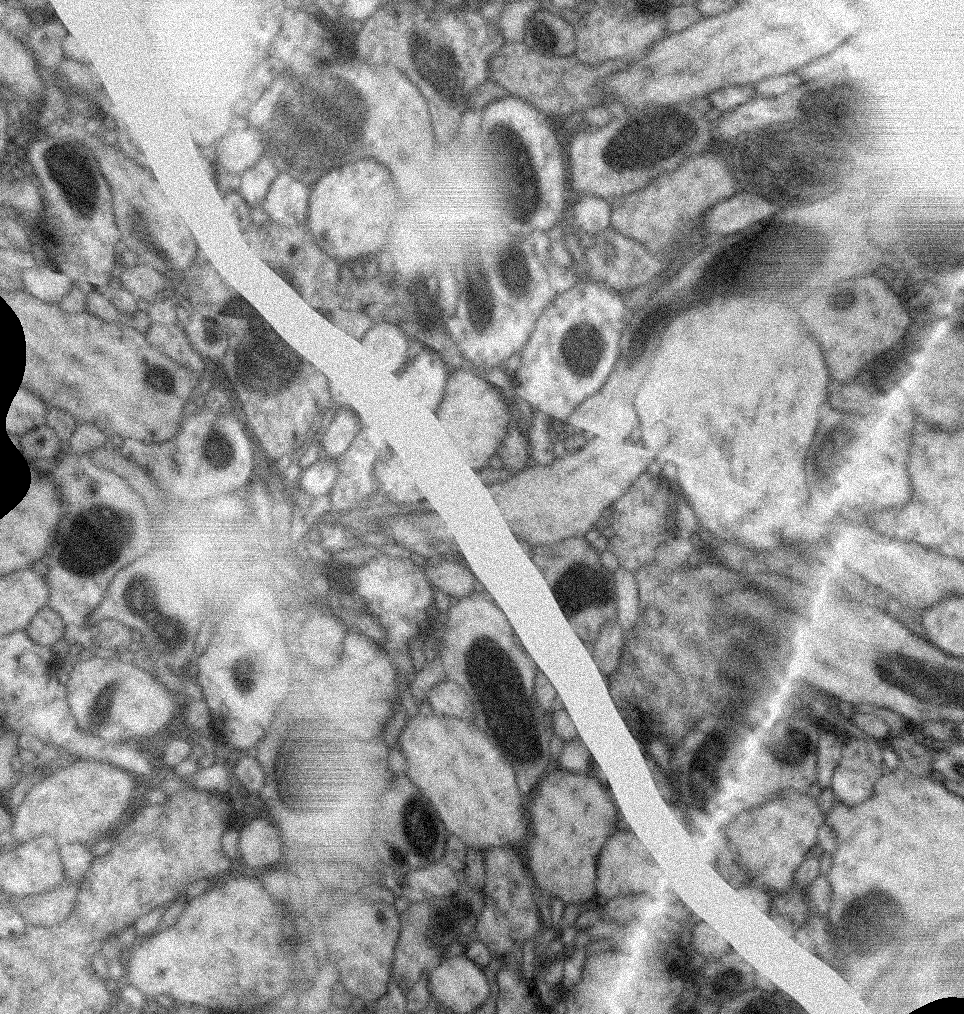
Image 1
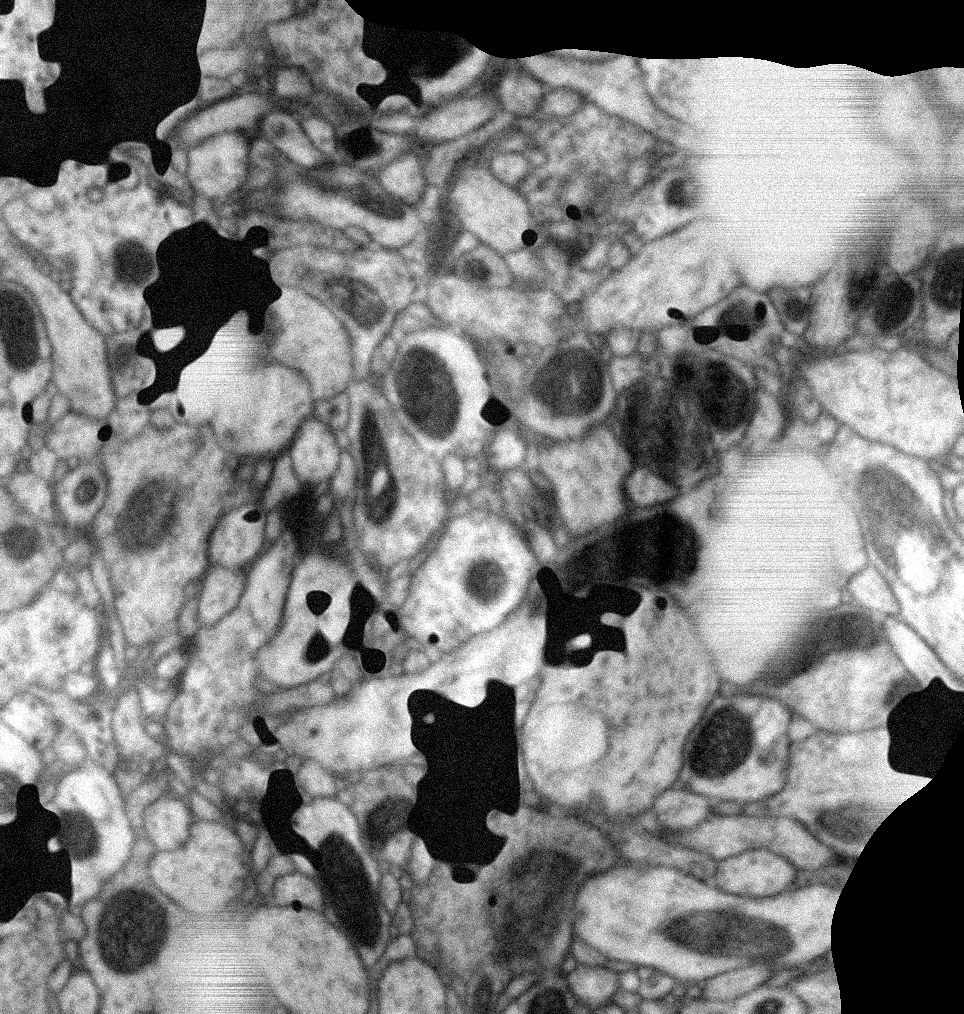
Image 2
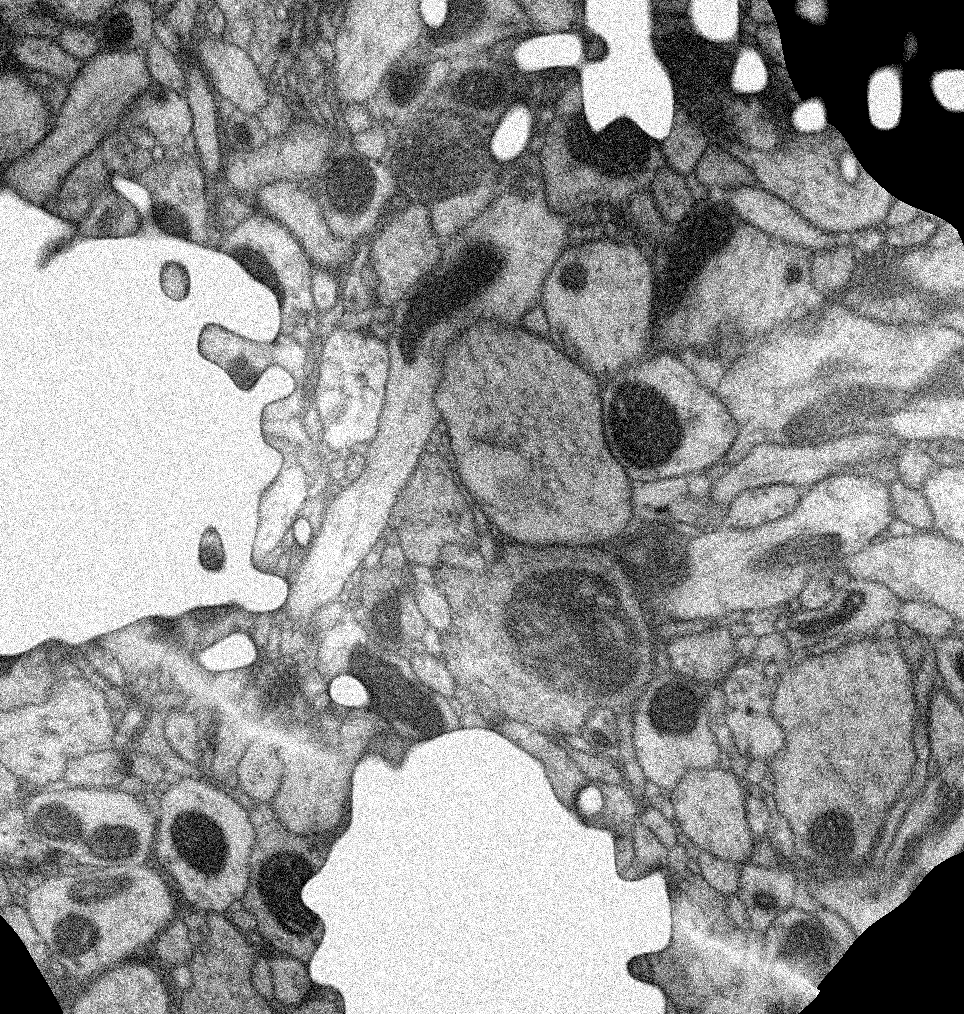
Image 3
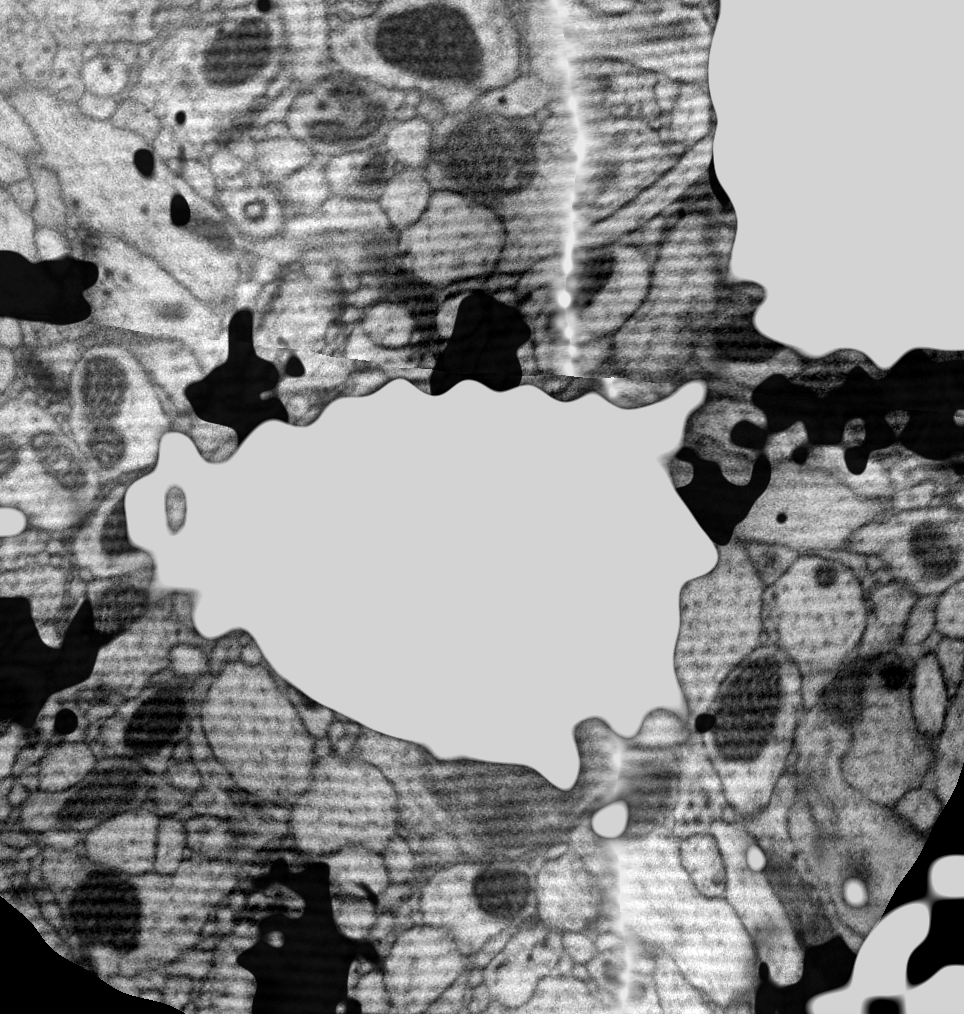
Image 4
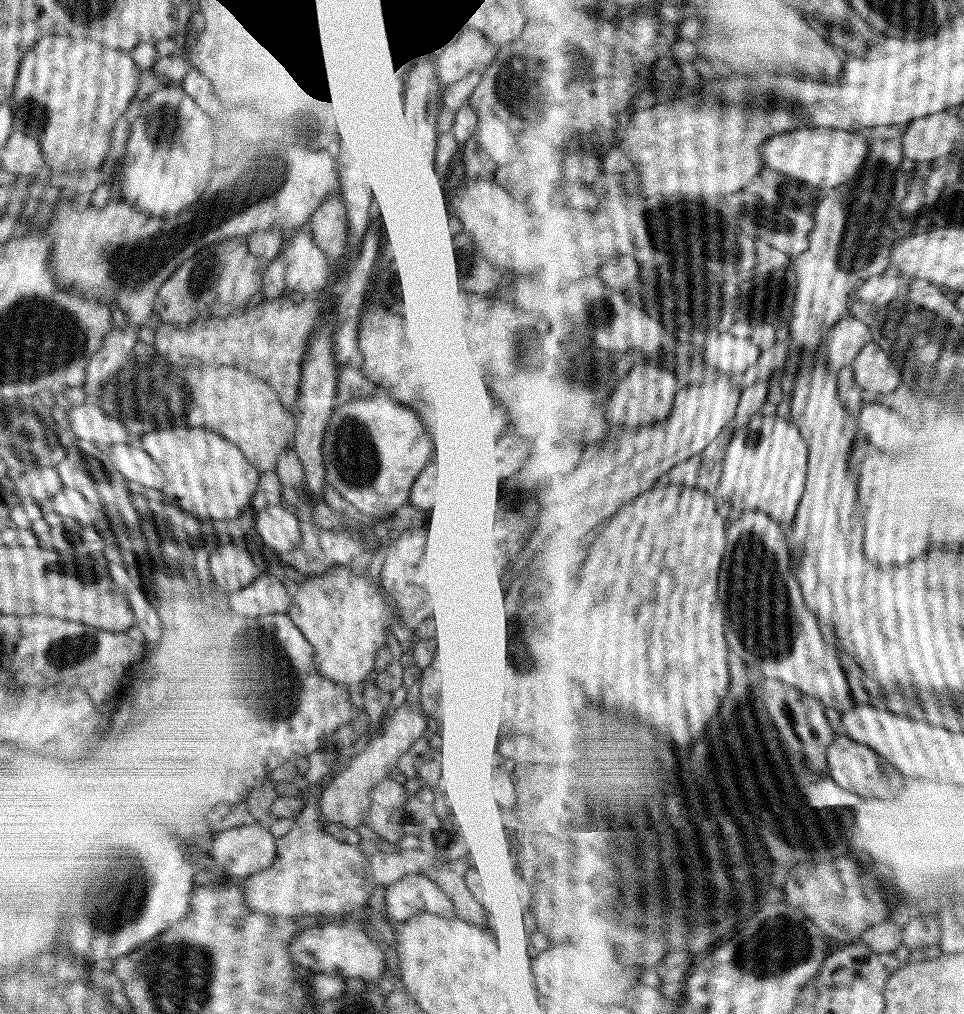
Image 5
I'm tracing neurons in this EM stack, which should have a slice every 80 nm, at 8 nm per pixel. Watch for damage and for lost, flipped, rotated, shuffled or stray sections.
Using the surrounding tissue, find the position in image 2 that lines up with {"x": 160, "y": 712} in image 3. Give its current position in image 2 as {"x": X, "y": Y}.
{"x": 120, "y": 702}

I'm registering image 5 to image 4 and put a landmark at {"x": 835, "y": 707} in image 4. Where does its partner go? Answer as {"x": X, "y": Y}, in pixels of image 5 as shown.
{"x": 821, "y": 523}

